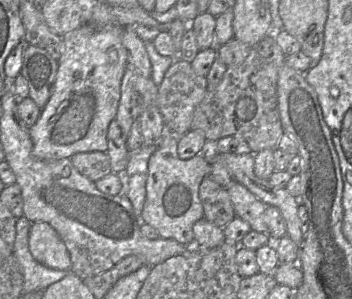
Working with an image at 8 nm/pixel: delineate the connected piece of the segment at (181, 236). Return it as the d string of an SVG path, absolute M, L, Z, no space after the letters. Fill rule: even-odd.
M164 124L164 132L158 148L148 160L146 198L141 219L143 223L154 227L161 238L174 239L181 244L192 246L195 245L193 225L204 217L199 198L199 186L211 168L203 154L181 159L177 152L179 137L168 131Z

